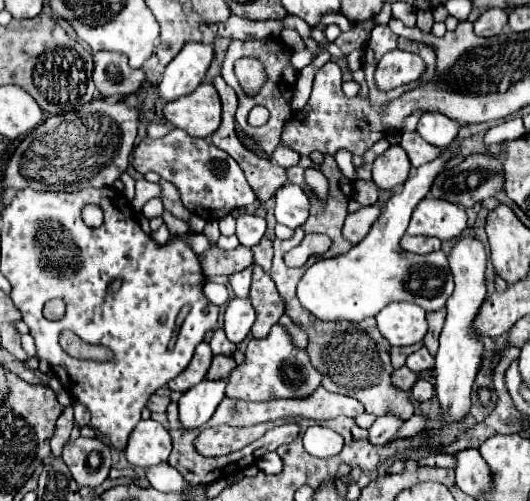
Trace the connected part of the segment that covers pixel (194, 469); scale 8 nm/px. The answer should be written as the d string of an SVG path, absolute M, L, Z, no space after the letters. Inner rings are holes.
M172 401L166 409L168 413L168 431L172 437L172 453L168 457L168 465L172 465L186 481L186 485L208 485L216 479L230 477L228 473L236 473L236 451L224 457L198 457L196 449L192 449L192 441L196 439L196 429L184 429L178 419L178 403Z

